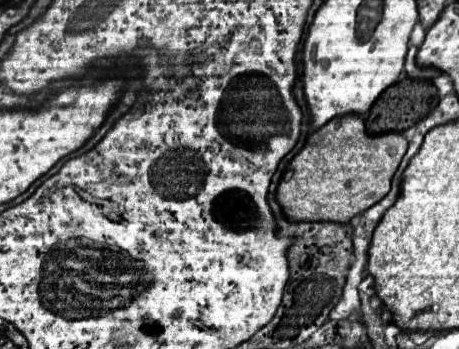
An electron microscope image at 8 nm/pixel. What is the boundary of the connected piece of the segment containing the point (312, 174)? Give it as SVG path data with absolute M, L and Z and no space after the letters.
M340 116L324 124L320 130L312 132L298 152L288 164L288 176L276 188L276 200L282 208L282 214L290 222L336 222L348 224L354 216L362 214L384 194L390 190L390 180L406 152L406 138L402 134L382 134L382 136L368 136L364 128L364 120L360 116Z

